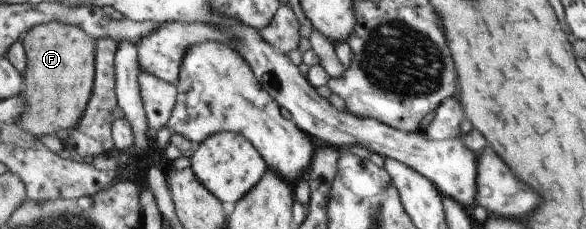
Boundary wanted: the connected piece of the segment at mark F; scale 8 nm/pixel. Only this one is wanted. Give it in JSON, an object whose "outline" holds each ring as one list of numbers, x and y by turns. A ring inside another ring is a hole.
{"outline":[[58,21,28,31,23,40,27,56,22,91,25,111,16,123,22,130,40,139,56,131,72,132,79,127,93,99,97,76,96,43,96,39,80,27]]}

